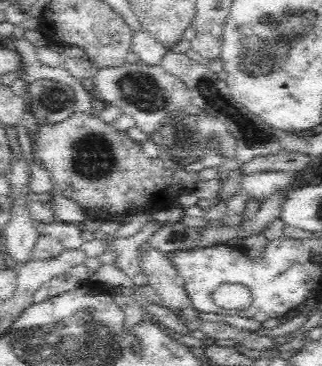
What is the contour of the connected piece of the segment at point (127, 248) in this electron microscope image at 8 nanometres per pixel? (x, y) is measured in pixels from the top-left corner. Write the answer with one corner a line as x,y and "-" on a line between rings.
150,219
135,235
113,239
111,249
115,252
115,256
112,264
131,278
137,276
141,272
138,246
150,232
155,232
159,224
160,222
155,219

